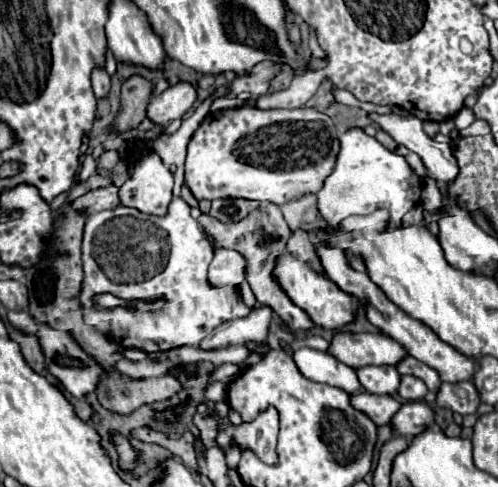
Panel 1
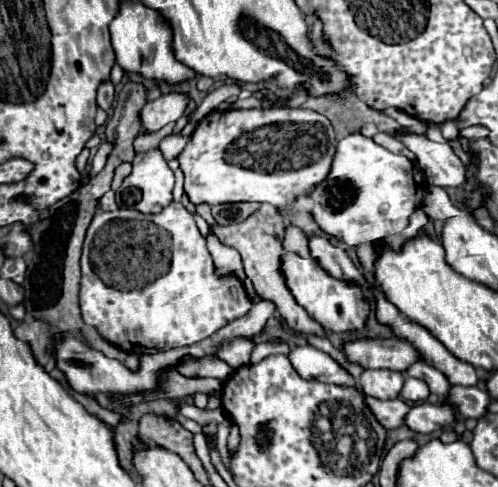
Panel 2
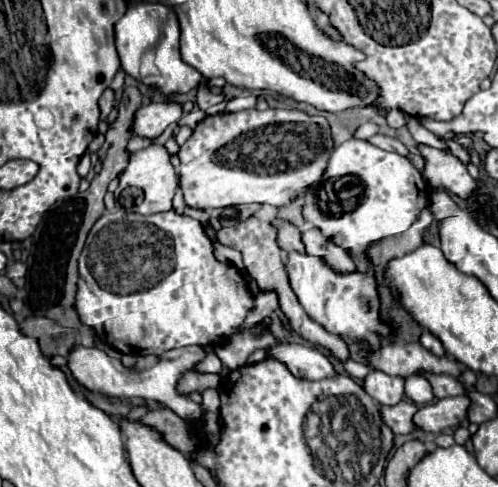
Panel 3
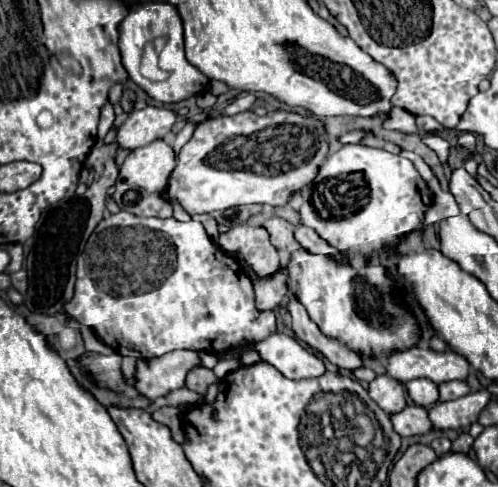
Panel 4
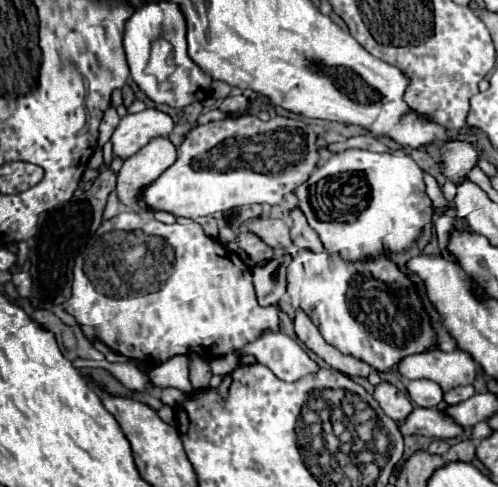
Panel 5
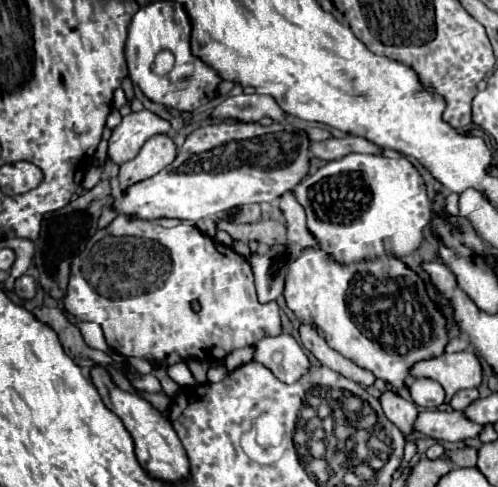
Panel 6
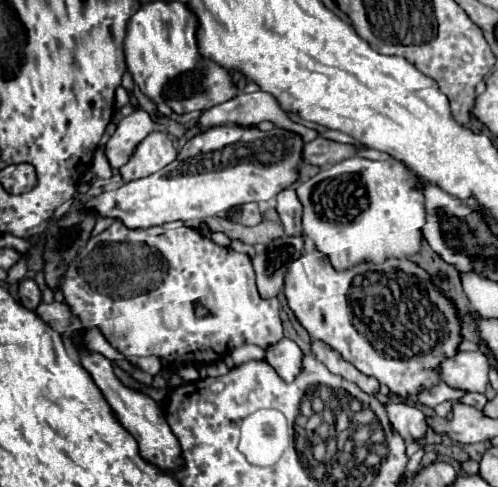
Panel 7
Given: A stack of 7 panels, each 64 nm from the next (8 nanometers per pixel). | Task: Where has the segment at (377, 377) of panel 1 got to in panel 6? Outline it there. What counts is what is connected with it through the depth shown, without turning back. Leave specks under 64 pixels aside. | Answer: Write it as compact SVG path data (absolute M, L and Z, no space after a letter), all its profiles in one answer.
M386 390L380 394L380 404L382 404L382 410L386 414L386 418L390 422L394 422L402 434L410 436L412 434L412 424L416 420L416 404L410 402L410 400L404 400L402 396L398 396L398 392L394 390Z

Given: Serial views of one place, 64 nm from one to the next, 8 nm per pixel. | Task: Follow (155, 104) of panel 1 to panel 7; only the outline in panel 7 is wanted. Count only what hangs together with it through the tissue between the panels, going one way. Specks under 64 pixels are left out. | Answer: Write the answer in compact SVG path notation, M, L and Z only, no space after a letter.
M136 110L130 116L122 118L116 126L116 132L112 134L112 138L106 144L106 156L112 168L120 168L124 166L136 146L156 128L156 122L150 118L148 112L144 110Z

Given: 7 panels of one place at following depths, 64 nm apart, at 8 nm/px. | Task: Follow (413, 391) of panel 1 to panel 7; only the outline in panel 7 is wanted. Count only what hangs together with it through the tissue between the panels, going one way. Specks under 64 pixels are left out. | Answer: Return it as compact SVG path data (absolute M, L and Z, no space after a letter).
M444 382L432 386L432 388L424 388L418 392L418 402L428 406L428 408L434 408L438 404L442 404L444 400L458 400L460 396L464 396L462 390L454 390L454 388L448 388Z

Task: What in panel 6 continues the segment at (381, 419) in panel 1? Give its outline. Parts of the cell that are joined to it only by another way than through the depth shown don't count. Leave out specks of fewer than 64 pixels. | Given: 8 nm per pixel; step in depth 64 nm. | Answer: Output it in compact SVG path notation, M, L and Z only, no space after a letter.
M422 410L414 422L414 432L426 434L434 440L446 440L446 442L476 438L480 430L482 430L480 424L472 424L458 410L452 410L452 412Z

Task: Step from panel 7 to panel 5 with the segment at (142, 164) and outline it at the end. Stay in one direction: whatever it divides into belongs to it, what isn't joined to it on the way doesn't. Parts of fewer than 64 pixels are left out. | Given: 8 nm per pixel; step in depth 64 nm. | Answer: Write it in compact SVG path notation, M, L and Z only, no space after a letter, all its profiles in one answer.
M168 138L150 140L142 150L138 150L134 156L130 156L130 158L124 160L122 170L118 172L118 186L116 186L118 200L120 200L126 208L130 208L130 210L134 210L134 212L138 212L138 214L146 214L146 212L148 212L148 214L152 214L152 216L154 216L156 220L160 220L160 222L166 222L166 224L176 222L174 214L170 214L170 212L150 210L150 208L138 206L138 198L140 198L140 194L142 194L142 188L150 186L150 184L152 184L166 168L170 168L174 162L176 162L176 148L174 148L174 144L172 144Z

